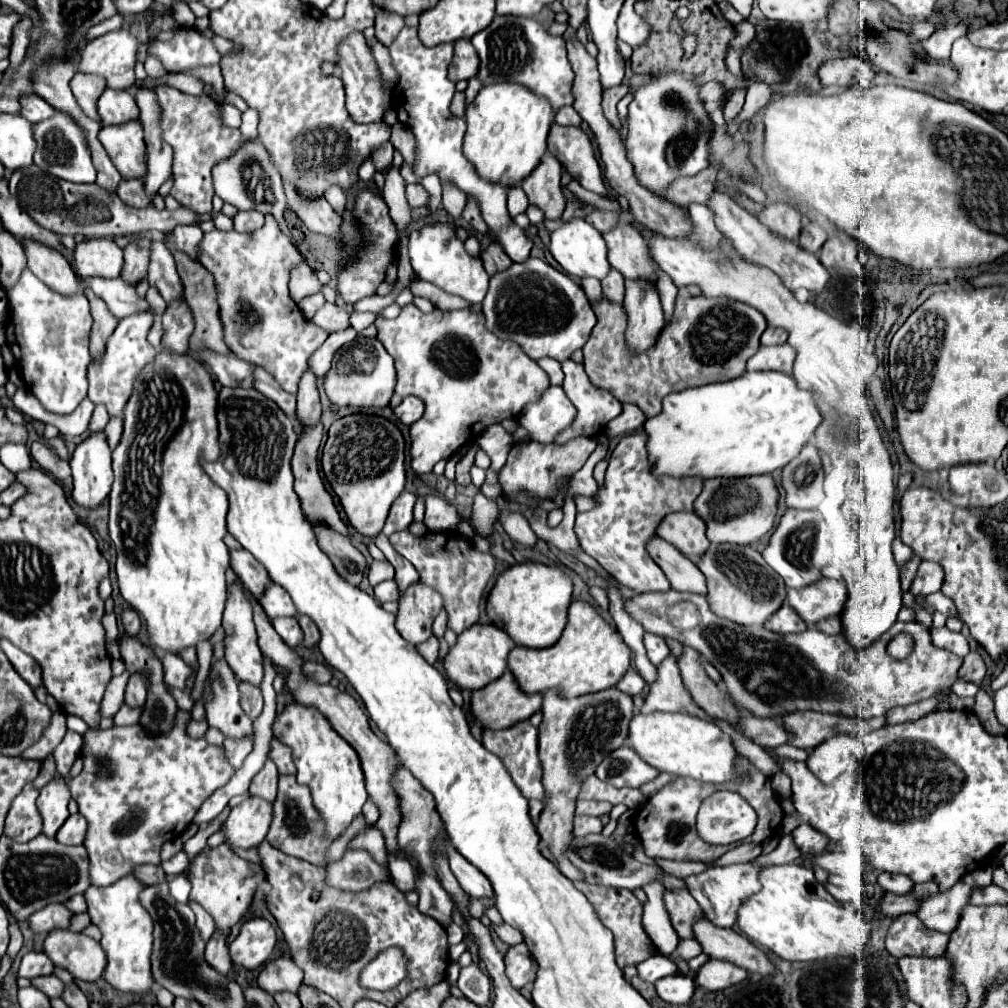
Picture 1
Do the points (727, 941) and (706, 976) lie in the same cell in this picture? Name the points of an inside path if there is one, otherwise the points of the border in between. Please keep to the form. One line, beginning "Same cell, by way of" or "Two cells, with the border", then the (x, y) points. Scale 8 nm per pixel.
Two cells, with the border (709, 958), (731, 962), (747, 970), (750, 975)

